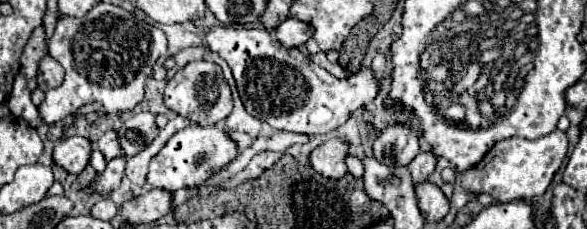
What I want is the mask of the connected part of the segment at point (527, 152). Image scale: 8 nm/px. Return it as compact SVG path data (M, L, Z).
M554 130L548 136L538 140L524 138L506 138L494 144L494 148L474 166L460 174L462 190L470 194L490 194L496 202L512 200L532 200L534 196L544 194L550 186L554 172L562 166L562 160L568 152L568 138L562 130Z

